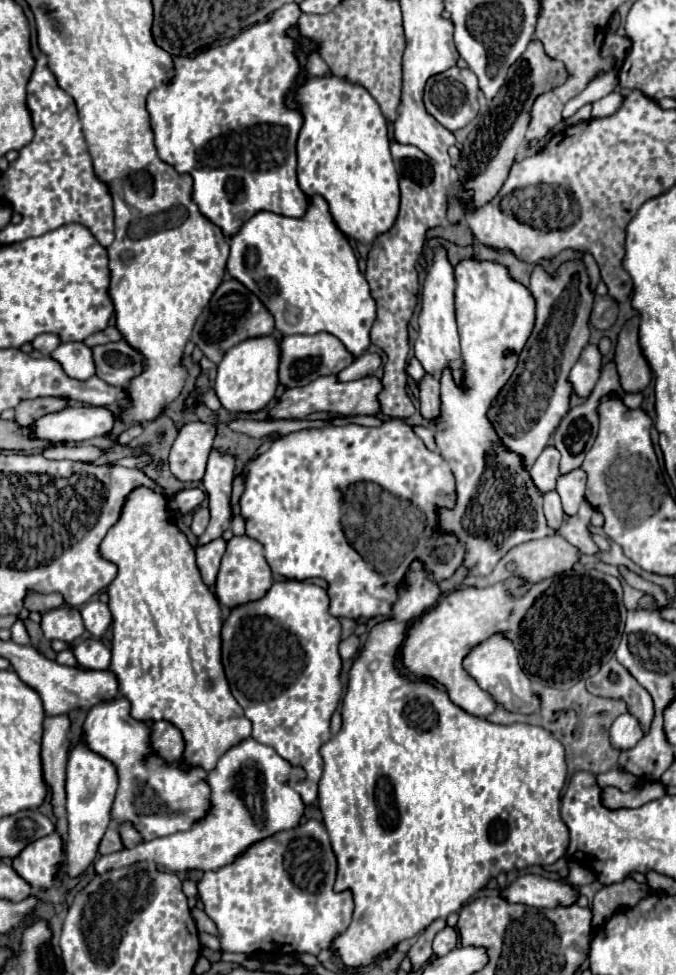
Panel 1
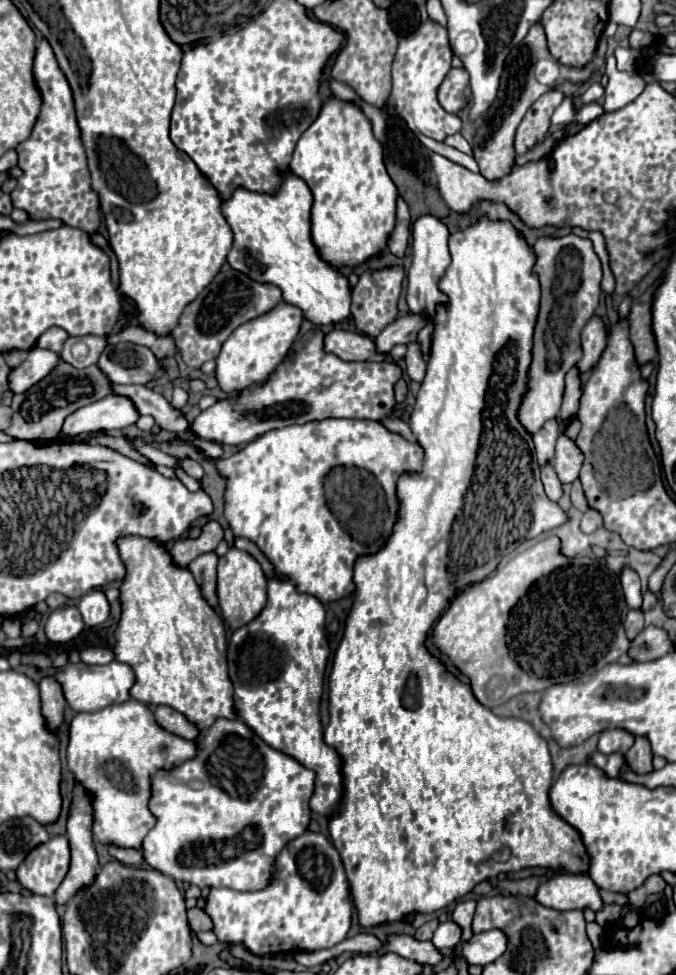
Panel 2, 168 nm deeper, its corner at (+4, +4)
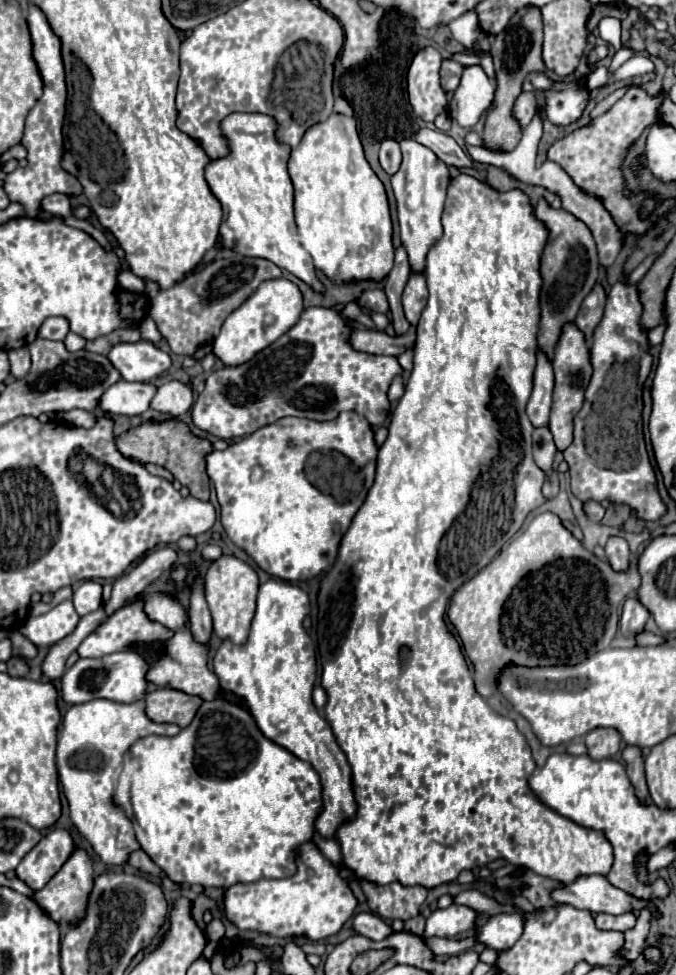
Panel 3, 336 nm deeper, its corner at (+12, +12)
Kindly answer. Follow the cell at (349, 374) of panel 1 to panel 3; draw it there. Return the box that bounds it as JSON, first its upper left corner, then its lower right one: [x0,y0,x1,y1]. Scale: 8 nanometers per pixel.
[403,274,427,326]

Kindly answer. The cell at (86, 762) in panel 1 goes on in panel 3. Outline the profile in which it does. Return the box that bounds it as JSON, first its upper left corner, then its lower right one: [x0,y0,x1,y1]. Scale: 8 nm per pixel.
[35,848,93,922]

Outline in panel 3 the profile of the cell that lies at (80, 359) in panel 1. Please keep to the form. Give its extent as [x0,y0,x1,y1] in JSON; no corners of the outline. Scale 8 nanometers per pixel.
[63,332,85,352]

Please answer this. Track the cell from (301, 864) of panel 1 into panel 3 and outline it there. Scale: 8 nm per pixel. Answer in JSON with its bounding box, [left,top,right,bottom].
[223,842,357,942]

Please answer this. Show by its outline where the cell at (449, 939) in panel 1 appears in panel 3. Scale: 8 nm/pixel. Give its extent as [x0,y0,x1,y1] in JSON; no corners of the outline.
[425,904,475,938]

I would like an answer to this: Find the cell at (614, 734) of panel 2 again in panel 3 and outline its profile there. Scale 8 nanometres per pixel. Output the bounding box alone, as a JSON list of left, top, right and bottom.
[585,728,621,760]

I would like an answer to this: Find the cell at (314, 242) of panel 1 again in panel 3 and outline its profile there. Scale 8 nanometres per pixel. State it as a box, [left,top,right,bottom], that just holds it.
[205,114,325,292]

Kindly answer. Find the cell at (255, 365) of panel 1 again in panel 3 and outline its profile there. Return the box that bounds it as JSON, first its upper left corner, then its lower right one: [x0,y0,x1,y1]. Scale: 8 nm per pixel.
[213,280,303,366]

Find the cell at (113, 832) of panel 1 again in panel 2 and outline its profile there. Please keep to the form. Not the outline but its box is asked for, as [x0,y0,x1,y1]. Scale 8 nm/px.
[107,846,145,866]

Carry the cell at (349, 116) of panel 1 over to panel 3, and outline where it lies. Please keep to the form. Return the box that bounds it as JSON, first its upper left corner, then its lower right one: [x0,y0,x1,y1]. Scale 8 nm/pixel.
[289,114,393,284]

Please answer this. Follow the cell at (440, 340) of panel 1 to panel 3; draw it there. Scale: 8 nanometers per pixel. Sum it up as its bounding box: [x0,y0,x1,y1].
[391,138,451,274]

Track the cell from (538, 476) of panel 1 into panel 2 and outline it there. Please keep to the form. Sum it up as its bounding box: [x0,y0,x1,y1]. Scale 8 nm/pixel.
[533,418,559,464]

